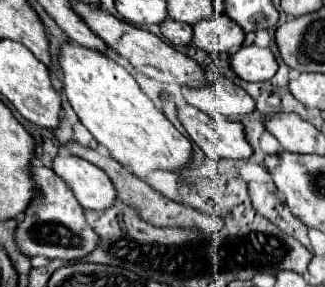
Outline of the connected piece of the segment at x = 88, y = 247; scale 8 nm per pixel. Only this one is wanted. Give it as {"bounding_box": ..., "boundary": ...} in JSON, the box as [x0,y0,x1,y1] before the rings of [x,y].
{"bounding_box":[16,167,98,261],"boundary":[[[32,167],[32,177],[42,191],[42,197],[32,201],[32,205],[26,209],[26,217],[18,223],[16,243],[20,251],[28,257],[42,255],[62,261],[78,261],[90,255],[98,245],[98,237],[96,231],[86,223],[84,209],[72,195],[72,189],[52,169],[46,167]]]}

